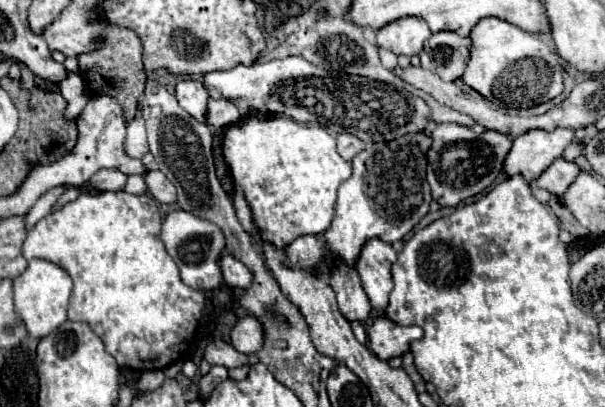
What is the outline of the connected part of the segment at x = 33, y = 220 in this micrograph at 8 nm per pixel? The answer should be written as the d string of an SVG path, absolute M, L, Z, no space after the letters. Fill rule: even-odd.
M54 187L54 189L50 189L48 193L44 193L30 209L28 209L28 213L26 213L26 219L24 219L24 227L26 227L26 231L30 231L42 217L46 217L48 215L48 211L50 211L50 207L56 203L56 199L64 193L64 189L66 187Z

